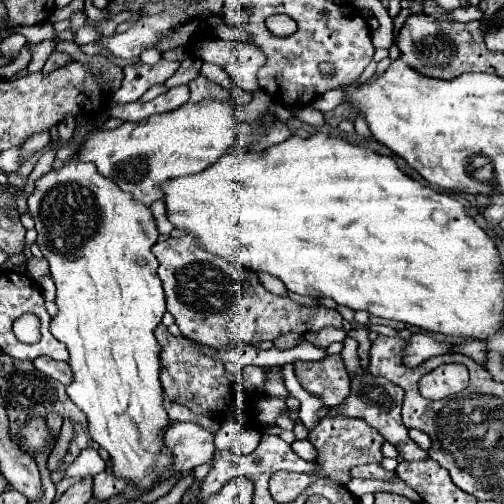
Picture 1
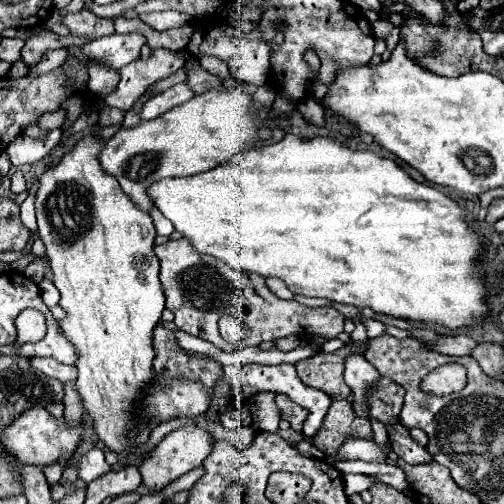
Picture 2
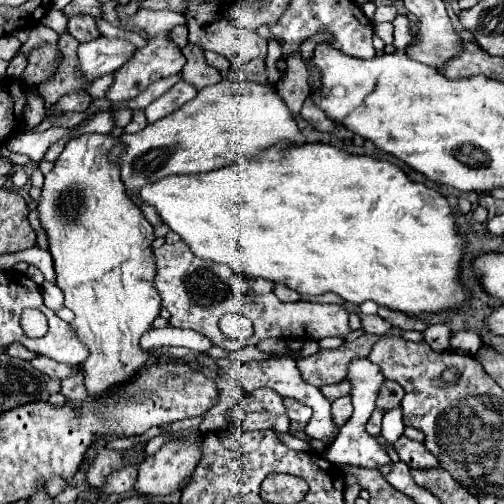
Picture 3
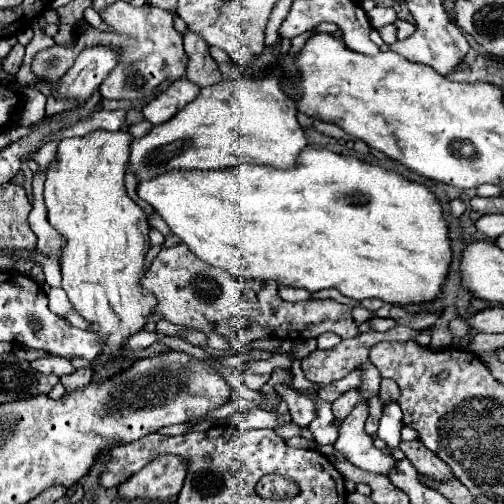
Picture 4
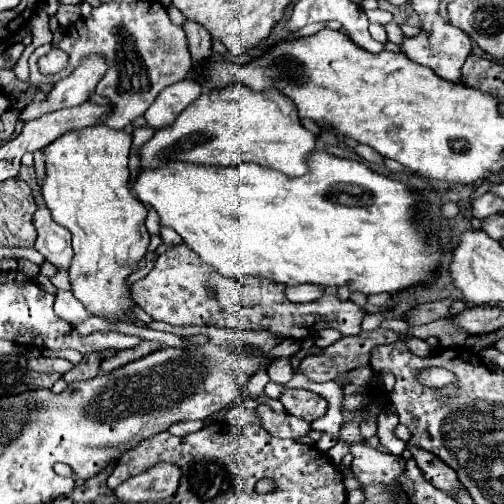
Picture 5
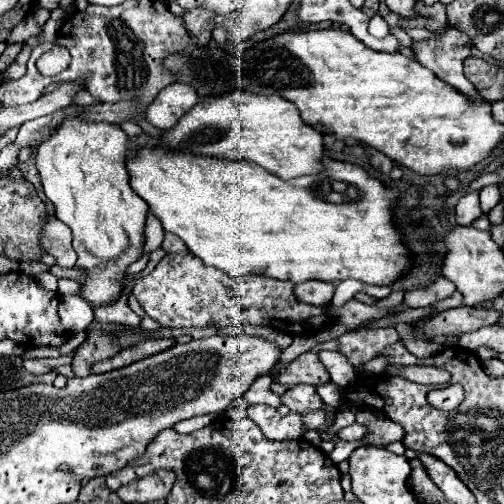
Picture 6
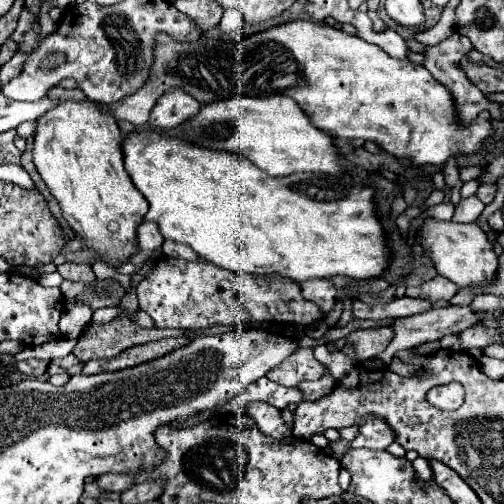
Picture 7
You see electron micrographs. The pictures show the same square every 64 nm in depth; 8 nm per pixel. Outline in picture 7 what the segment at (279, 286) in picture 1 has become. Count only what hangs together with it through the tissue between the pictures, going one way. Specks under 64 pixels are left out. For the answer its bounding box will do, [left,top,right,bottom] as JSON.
[300,280,336,304]

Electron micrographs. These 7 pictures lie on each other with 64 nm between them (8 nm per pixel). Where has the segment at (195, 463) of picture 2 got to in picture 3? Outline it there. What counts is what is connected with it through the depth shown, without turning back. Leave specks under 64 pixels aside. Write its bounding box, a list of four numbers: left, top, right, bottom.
[134,434,200,496]

